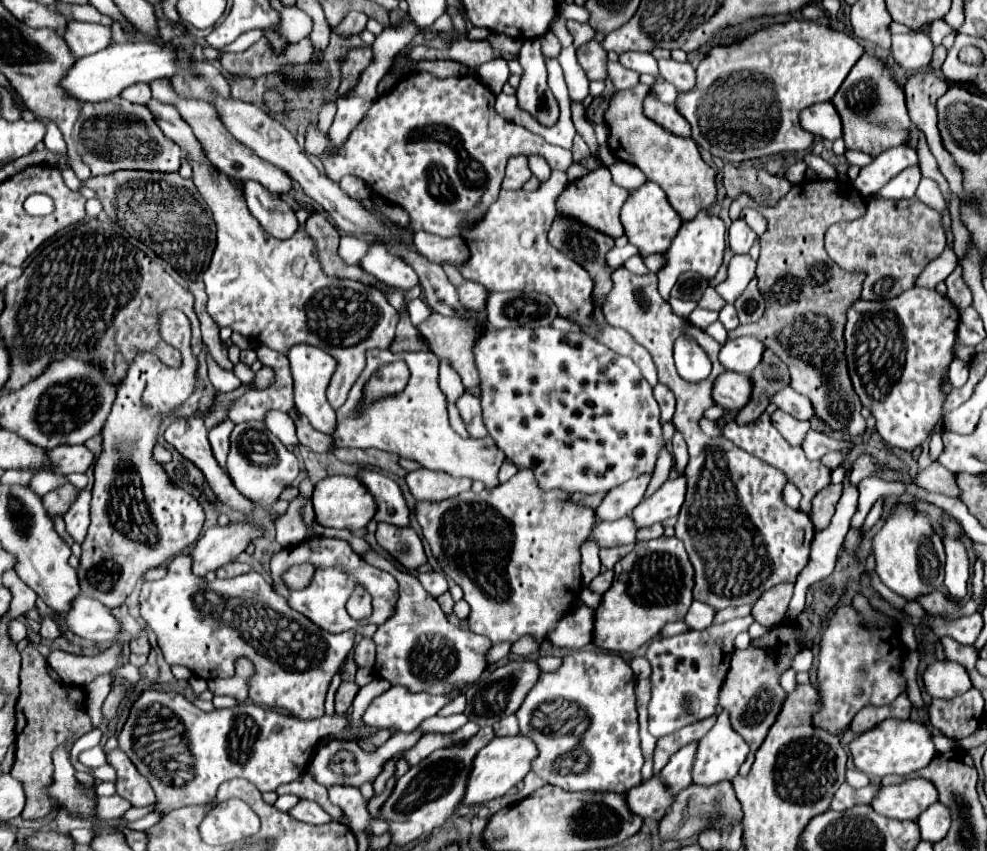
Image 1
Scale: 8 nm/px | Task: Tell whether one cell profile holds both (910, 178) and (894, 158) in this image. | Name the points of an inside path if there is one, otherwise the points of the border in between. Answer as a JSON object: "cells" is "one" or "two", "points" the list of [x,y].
{"cells":"two","points":[[869,197],[876,193],[876,190],[885,186],[890,178],[895,177],[901,171],[909,167],[919,166]]}

